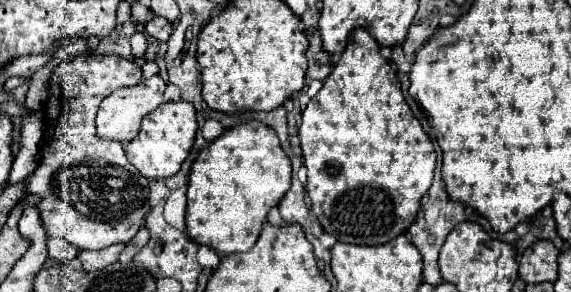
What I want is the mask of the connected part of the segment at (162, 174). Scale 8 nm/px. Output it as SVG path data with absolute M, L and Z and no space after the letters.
M188 101L164 103L142 121L140 133L126 145L126 157L148 179L172 177L180 171L182 163L186 161L194 145L196 131L198 131L198 123L196 123L194 105L190 105Z

